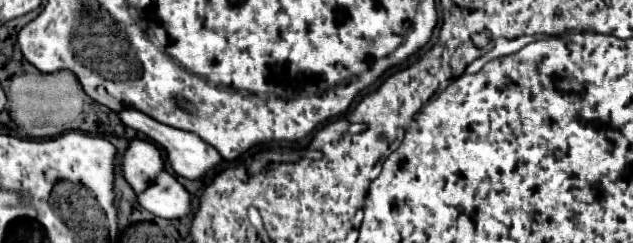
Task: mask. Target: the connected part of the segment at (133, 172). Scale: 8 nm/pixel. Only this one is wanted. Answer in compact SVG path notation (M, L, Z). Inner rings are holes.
M145 140L129 142L121 160L121 174L135 192L141 192L141 188L145 188L145 184L149 184L149 180L163 168L165 162L155 144Z

